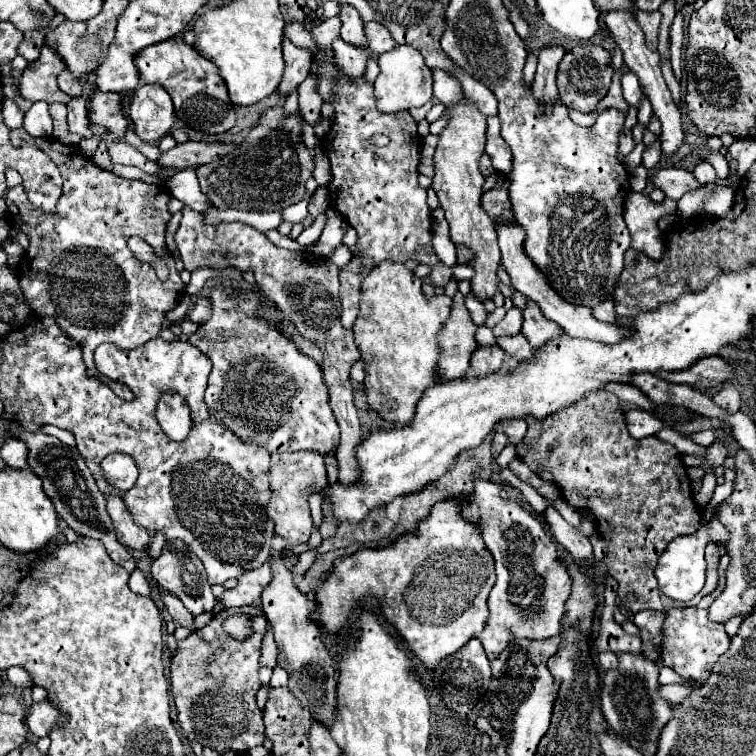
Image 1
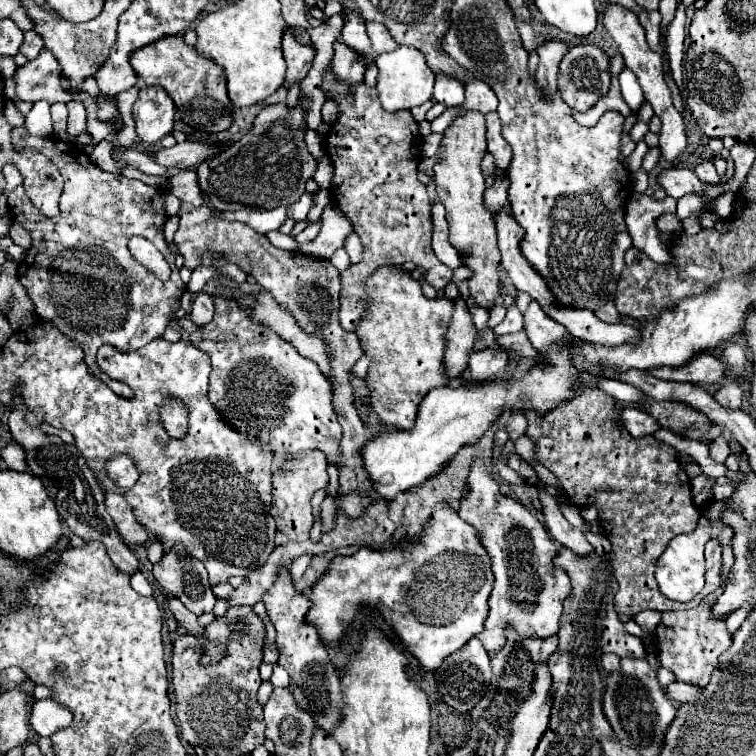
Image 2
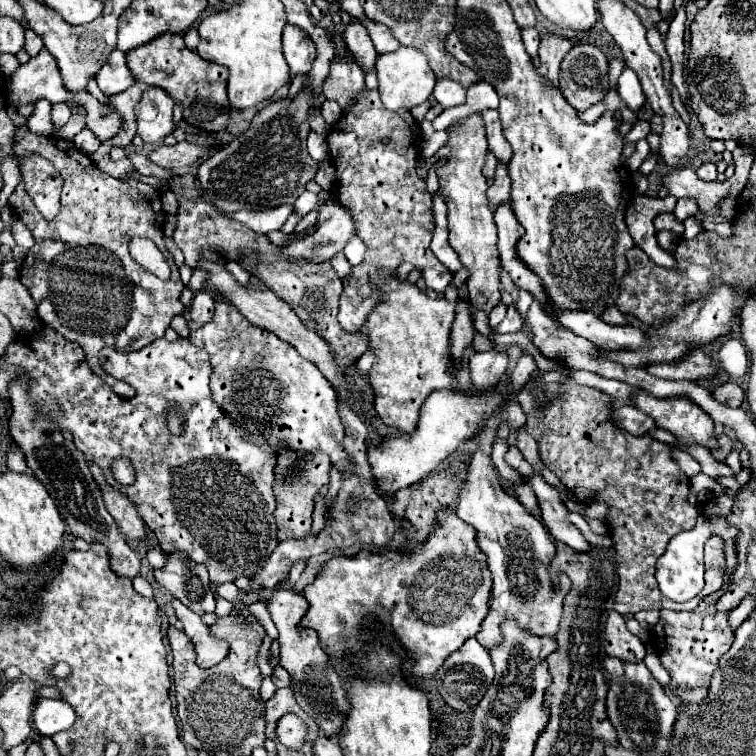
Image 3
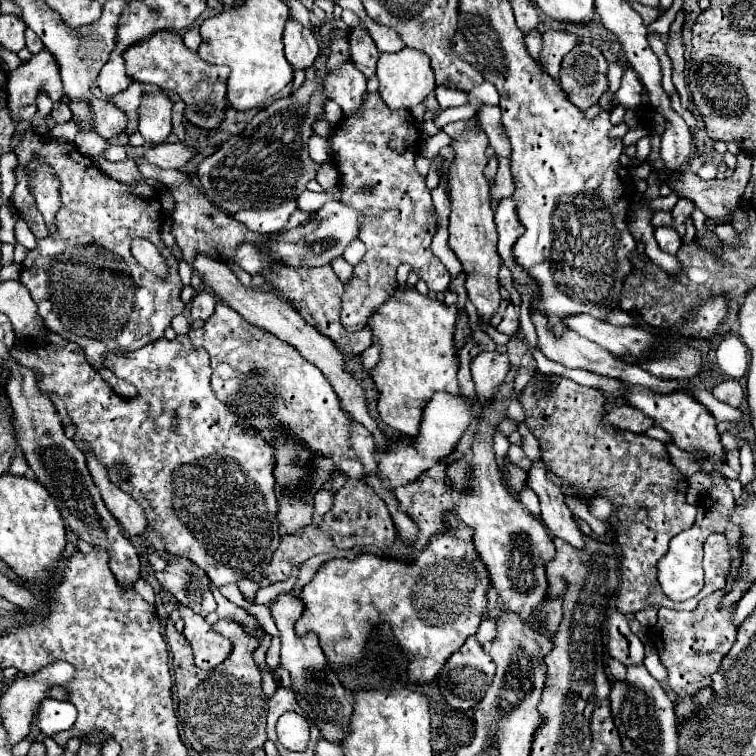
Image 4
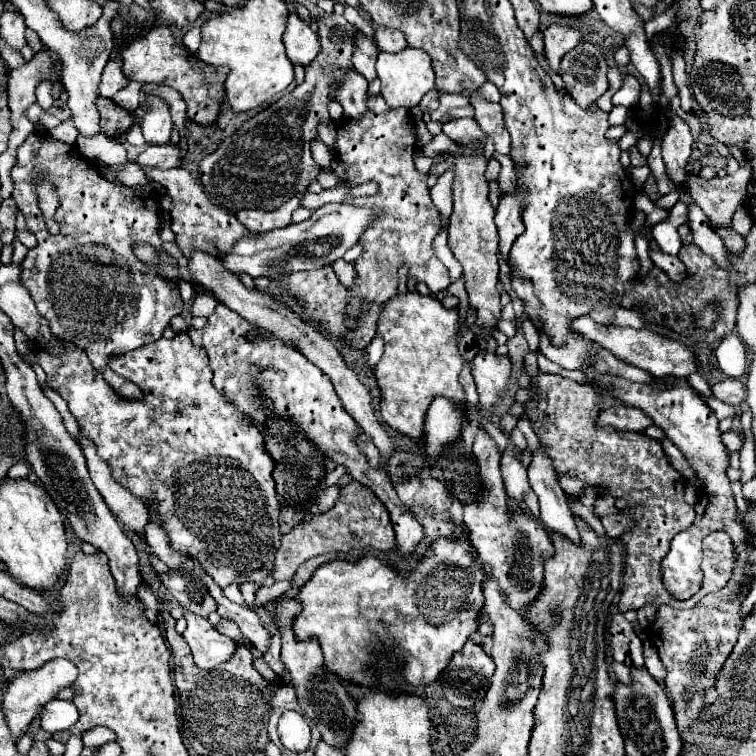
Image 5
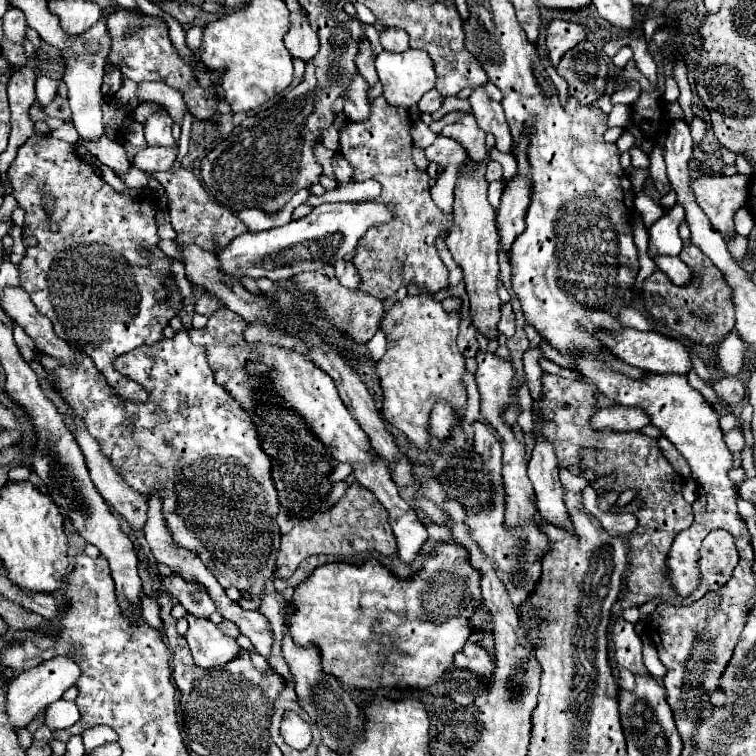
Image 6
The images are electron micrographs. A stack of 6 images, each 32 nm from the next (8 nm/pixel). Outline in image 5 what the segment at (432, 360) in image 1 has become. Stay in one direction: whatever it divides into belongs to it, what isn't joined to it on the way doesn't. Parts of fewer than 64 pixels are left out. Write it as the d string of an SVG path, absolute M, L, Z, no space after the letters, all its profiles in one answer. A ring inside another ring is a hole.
M416 292L388 300L378 318L378 334L386 342L380 362L374 366L382 390L380 414L386 424L410 436L420 448L424 448L424 418L432 400L446 396L458 406L466 402L464 388L458 380L464 366L456 346L458 326L458 310L446 310L436 298Z

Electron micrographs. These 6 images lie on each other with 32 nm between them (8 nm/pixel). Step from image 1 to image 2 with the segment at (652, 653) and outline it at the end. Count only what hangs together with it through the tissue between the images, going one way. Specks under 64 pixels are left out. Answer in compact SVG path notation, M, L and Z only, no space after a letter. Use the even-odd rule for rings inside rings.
M644 610L644 612L638 612L638 614L634 616L634 620L636 620L636 622L644 628L644 632L648 634L648 638L646 638L646 650L648 650L648 652L654 650L652 644L650 644L650 636L654 634L654 630L656 630L660 618L662 618L662 614L660 614L658 610Z

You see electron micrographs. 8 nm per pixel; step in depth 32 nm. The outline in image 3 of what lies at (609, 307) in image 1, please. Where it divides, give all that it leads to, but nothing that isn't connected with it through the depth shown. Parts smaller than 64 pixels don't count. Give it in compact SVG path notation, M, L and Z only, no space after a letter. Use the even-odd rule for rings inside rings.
M610 306L606 312L604 312L604 316L602 316L602 320L604 322L608 322L608 324L628 324L628 318L626 318L626 314L620 314L620 310L616 308L616 306Z

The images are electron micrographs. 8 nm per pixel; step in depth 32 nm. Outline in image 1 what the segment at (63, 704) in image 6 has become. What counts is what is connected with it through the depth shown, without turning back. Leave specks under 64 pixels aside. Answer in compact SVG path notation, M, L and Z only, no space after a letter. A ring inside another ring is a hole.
M50 700L34 702L28 712L28 730L34 736L48 736L54 726L64 724L64 712L58 712L56 706L52 706Z

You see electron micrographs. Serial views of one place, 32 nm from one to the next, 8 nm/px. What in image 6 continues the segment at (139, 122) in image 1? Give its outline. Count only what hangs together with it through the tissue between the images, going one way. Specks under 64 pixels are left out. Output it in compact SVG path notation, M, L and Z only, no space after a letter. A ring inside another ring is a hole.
M164 112L152 114L144 124L144 134L148 146L166 146L166 148L178 148L178 140L172 136L172 118Z

